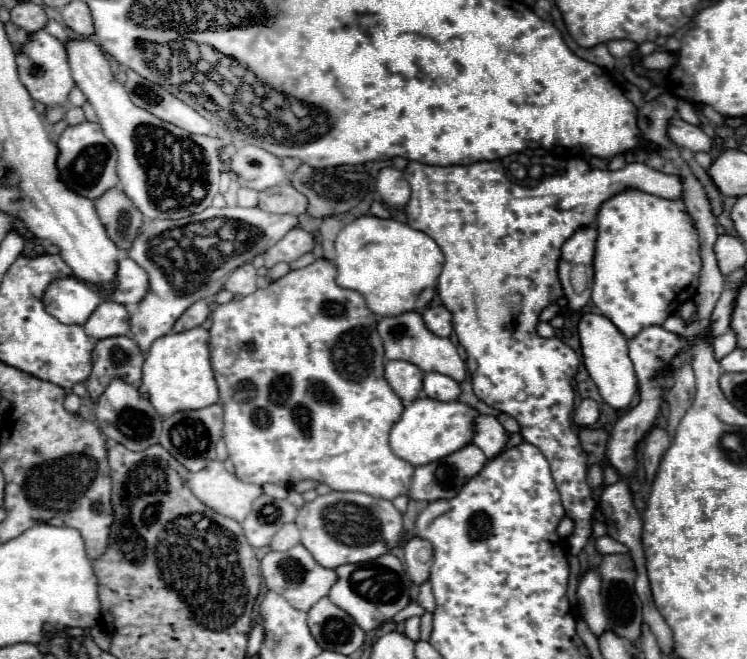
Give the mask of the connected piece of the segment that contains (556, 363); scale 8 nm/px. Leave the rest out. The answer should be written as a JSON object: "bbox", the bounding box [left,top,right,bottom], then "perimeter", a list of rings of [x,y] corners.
{"bbox":[403,158,681,554],"perimeter":[[[583,158],[569,160],[562,173],[544,177],[536,186],[521,186],[507,178],[499,160],[477,162],[469,166],[427,166],[409,162],[403,170],[411,184],[411,200],[405,208],[407,222],[429,234],[441,248],[445,262],[437,282],[437,294],[445,308],[453,314],[453,326],[459,344],[467,350],[467,368],[473,378],[473,392],[485,404],[513,416],[521,426],[521,436],[537,446],[551,464],[553,480],[561,494],[567,516],[575,520],[575,530],[569,536],[569,552],[579,554],[593,534],[597,502],[585,480],[587,454],[583,452],[577,432],[571,424],[575,392],[571,380],[579,368],[577,354],[557,338],[541,338],[537,334],[539,314],[553,300],[561,298],[557,264],[561,246],[583,226],[593,226],[601,202],[609,200],[625,188],[639,188],[661,198],[679,198],[681,180],[661,174],[647,164],[631,162],[621,170],[591,168]]]}

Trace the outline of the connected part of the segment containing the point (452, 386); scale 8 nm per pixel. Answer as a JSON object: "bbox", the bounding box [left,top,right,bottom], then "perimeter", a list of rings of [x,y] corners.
{"bbox":[423,372,461,402],"perimeter":[[[429,372],[423,378],[423,392],[433,398],[433,400],[441,400],[441,402],[451,402],[457,400],[461,394],[461,386],[457,380],[445,376],[445,374],[437,374],[437,372]]]}

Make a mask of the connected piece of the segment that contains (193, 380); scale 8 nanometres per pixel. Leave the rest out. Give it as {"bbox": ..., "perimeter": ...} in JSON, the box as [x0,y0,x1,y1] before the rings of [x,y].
{"bbox":[141,326,219,416],"perimeter":[[[197,326],[179,334],[171,332],[157,338],[143,364],[141,390],[151,396],[153,408],[161,416],[175,414],[177,410],[199,410],[219,402],[217,382],[209,362],[209,332],[203,326]]]}

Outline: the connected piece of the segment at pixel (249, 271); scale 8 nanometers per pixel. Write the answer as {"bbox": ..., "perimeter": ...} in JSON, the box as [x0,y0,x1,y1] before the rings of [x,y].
{"bbox":[225,264,257,296],"perimeter":[[[253,264],[237,268],[225,282],[225,288],[237,296],[247,296],[257,290],[257,270]]]}

